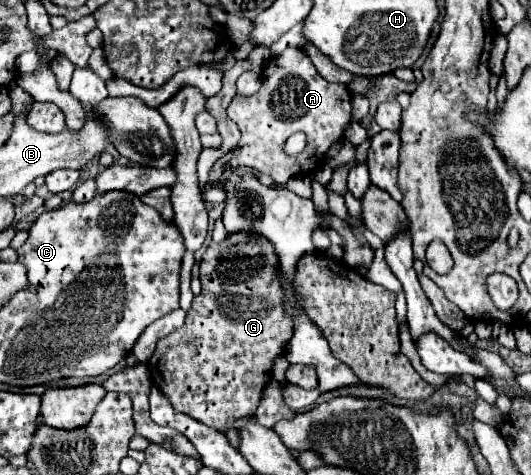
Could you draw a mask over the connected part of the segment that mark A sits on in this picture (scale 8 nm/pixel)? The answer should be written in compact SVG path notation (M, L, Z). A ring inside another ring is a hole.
M287 48L281 56L271 58L267 68L263 70L261 80L263 80L263 84L261 84L257 94L253 94L249 98L235 96L231 100L231 104L227 106L227 116L233 122L237 122L239 130L241 130L241 140L239 140L241 154L237 156L237 160L231 160L229 164L251 166L263 174L269 174L277 184L285 186L285 182L289 178L293 178L297 174L313 172L315 168L319 168L323 164L325 152L331 148L333 142L339 140L345 126L351 122L351 94L349 94L345 84L331 84L325 78L321 78L319 72L315 70L315 66L311 64L309 56L299 48ZM295 132L307 134L307 148L297 156L285 156L283 144Z

